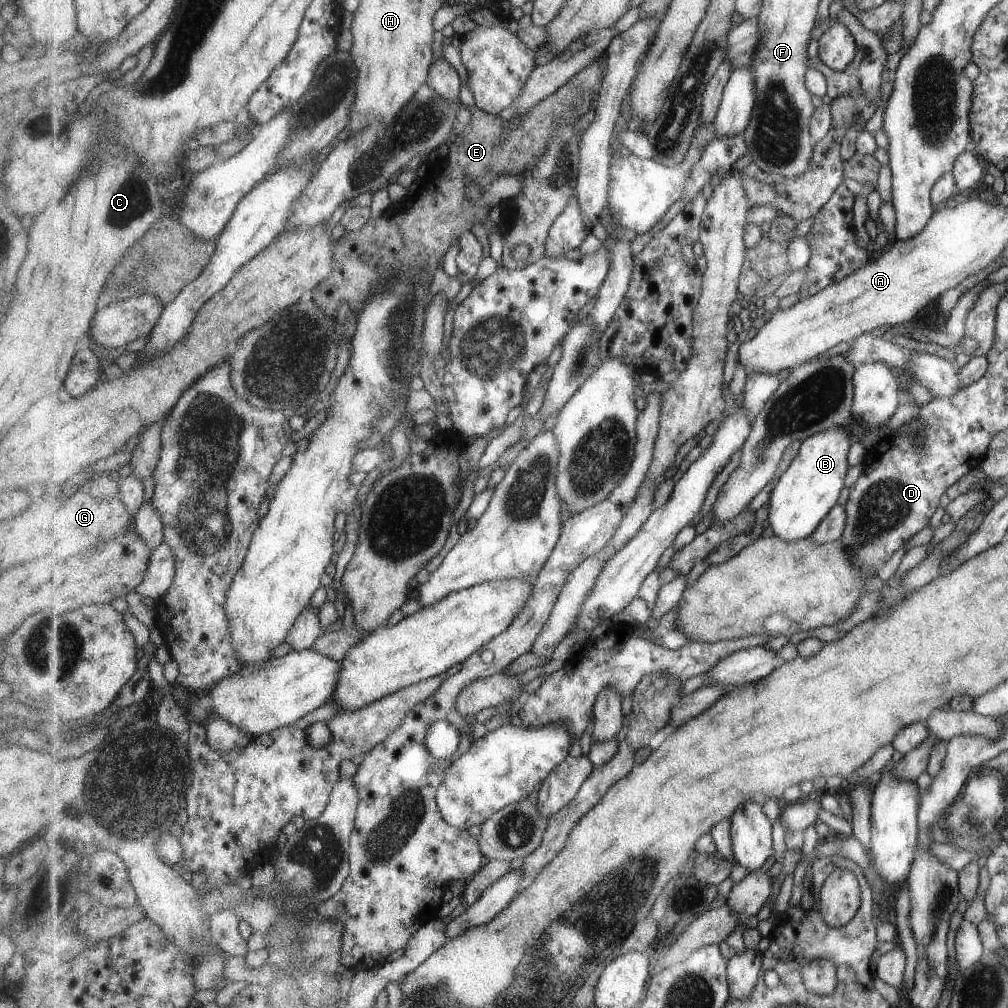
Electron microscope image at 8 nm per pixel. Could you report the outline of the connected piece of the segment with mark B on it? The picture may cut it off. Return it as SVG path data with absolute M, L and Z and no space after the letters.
M841 427L823 430L802 442L798 455L770 494L768 526L779 540L795 542L811 537L836 507L849 472L851 444L851 434Z

